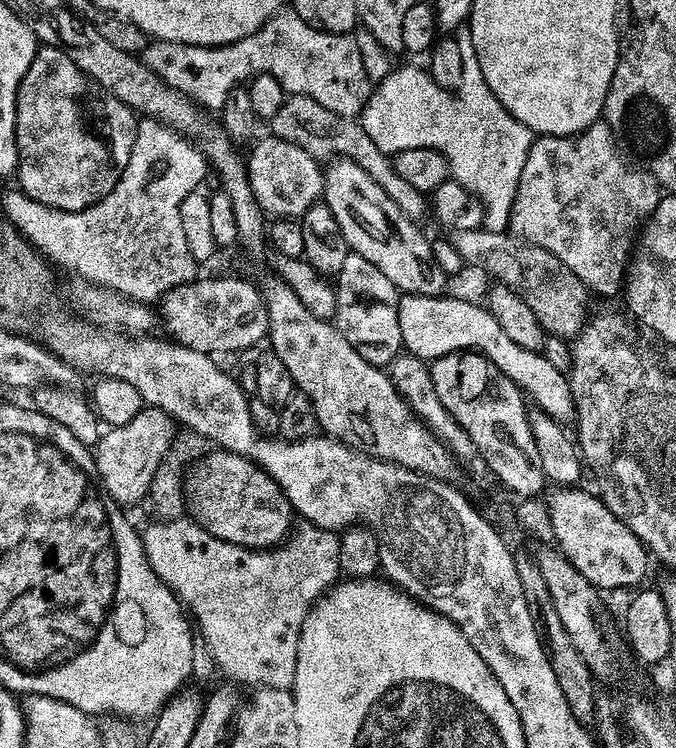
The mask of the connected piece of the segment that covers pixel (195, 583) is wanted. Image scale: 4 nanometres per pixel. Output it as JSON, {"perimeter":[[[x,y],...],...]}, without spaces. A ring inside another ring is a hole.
{"perimeter":[[[191,519],[155,523],[142,532],[148,564],[190,613],[191,619],[198,625],[199,635],[200,632],[204,635],[217,666],[232,679],[229,681],[245,689],[269,688],[292,692],[298,674],[298,648],[308,617],[329,595],[330,587],[324,580],[341,575],[341,537],[324,528],[300,526],[304,528],[297,527],[287,543],[268,551],[268,558],[274,562],[250,562],[254,568],[234,568],[234,545],[214,538]]]}

